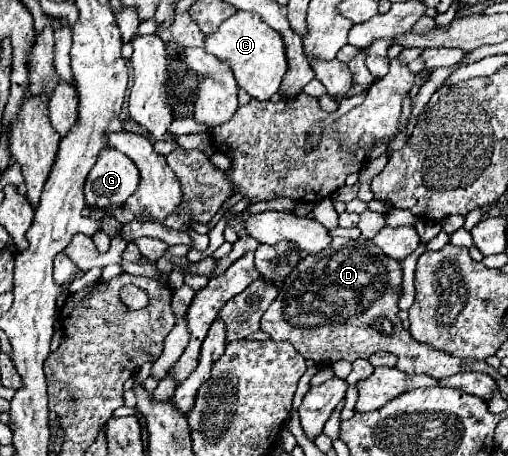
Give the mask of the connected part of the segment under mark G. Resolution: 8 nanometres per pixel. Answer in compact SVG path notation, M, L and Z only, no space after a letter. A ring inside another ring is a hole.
M115 149L101 151L95 167L85 181L87 205L123 205L139 185L139 171L127 155Z

